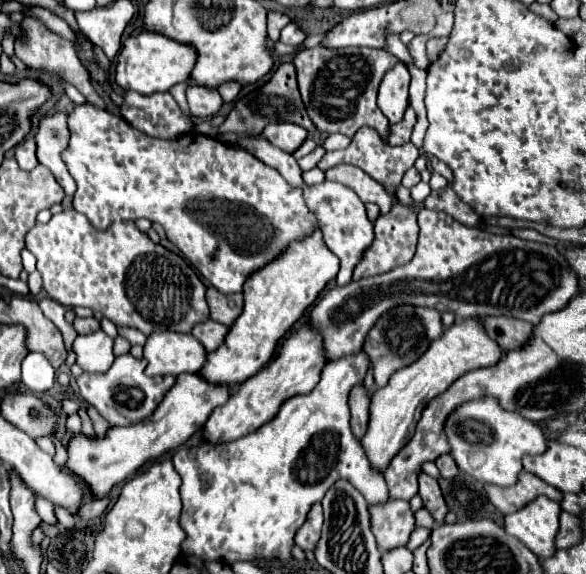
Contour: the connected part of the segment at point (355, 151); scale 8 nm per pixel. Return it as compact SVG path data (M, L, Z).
M365 127L365 129L359 129L351 141L351 145L343 151L327 151L325 157L321 159L321 163L317 163L321 167L321 171L327 171L339 163L351 163L359 169L363 169L365 173L369 173L369 177L373 177L375 181L379 181L389 193L395 191L395 187L401 183L401 177L407 169L413 167L415 159L419 157L419 149L413 145L413 143L405 143L405 145L397 145L397 147L391 147L387 143L383 143L383 139L379 137L379 133L371 127Z

